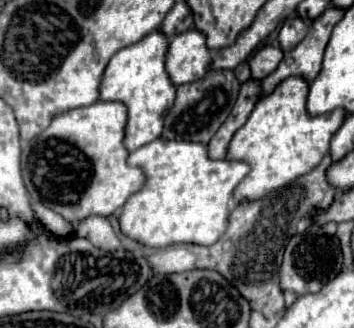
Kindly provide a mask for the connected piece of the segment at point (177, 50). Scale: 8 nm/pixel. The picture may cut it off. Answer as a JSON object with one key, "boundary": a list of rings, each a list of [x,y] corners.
{"boundary":[[[188,29],[176,37],[172,37],[172,43],[168,47],[168,75],[172,75],[172,83],[192,83],[196,79],[202,79],[212,67],[212,53],[206,45],[206,35],[198,29]]]}

